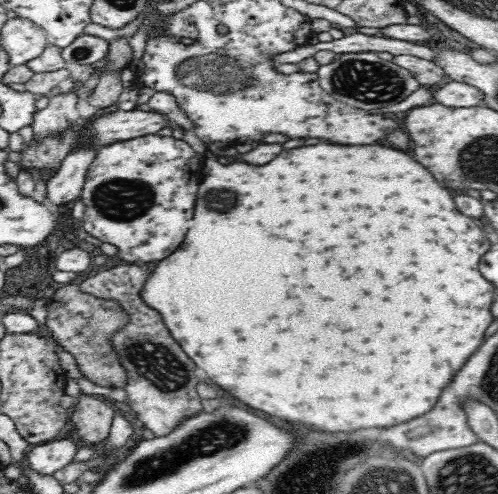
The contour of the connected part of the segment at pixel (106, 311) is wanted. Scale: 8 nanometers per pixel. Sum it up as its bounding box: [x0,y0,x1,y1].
[45,283,129,388]

